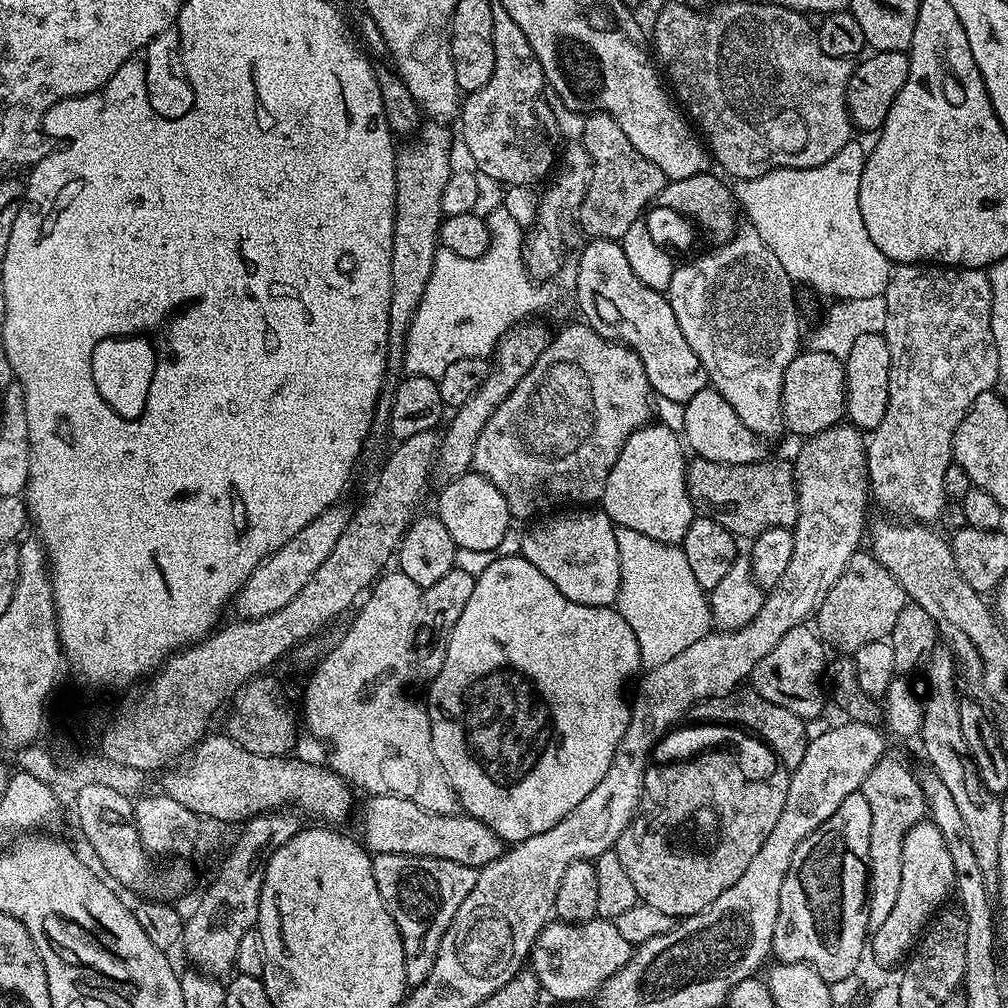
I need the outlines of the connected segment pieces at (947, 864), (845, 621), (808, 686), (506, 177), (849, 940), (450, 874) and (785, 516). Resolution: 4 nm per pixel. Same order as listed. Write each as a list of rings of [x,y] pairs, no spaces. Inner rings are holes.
[[[925,818],[916,824],[906,834],[906,842],[902,844],[902,883],[898,890],[898,898],[894,901],[894,910],[886,917],[886,922],[878,931],[870,936],[870,956],[880,968],[892,968],[903,965],[906,957],[911,953],[928,921],[942,908],[943,900],[953,895],[956,886],[954,878],[954,862],[950,862],[950,853],[946,850],[946,842],[942,834],[934,826],[931,819]]]
[[[857,550],[850,562],[846,562],[846,570],[842,570],[838,582],[834,582],[826,594],[814,617],[814,624],[829,645],[837,644],[845,648],[845,653],[854,654],[866,646],[866,642],[888,640],[905,603],[904,591],[902,586],[898,586],[894,574],[890,574],[890,570],[886,570],[886,566],[882,566],[882,562],[878,562],[871,551]]]
[[[807,623],[799,624],[794,630],[782,637],[782,642],[754,666],[750,677],[751,687],[766,702],[774,702],[774,706],[782,706],[794,714],[804,717],[805,721],[814,720],[825,715],[826,702],[826,660],[824,664],[823,639]]]
[[[498,2],[492,6],[492,25],[494,74],[490,74],[490,82],[486,82],[482,90],[463,97],[458,113],[460,136],[469,158],[476,163],[476,172],[490,174],[504,186],[532,186],[537,183],[535,180],[553,171],[558,157],[554,114],[544,97],[544,71],[518,22],[514,22],[506,6]]]
[[[863,791],[850,794],[850,798],[846,798],[842,802],[842,806],[838,806],[838,810],[834,810],[834,814],[830,814],[830,818],[826,818],[826,822],[822,822],[822,826],[818,826],[818,830],[814,830],[814,834],[810,834],[800,843],[794,850],[794,858],[790,862],[790,870],[786,870],[786,882],[782,882],[782,890],[780,891],[780,901],[778,902],[778,922],[774,926],[774,938],[772,939],[771,955],[777,961],[785,964],[808,964],[814,970],[818,970],[818,974],[822,974],[822,978],[829,982],[833,980],[841,980],[847,976],[853,975],[860,964],[860,955],[865,955],[866,941],[869,939],[868,931],[868,859],[870,858],[870,805],[867,804]]]
[[[389,852],[375,853],[372,856],[372,869],[378,894],[400,931],[409,985],[422,984],[434,966],[438,946],[454,914],[458,914],[458,906],[462,906],[466,894],[474,890],[477,869],[458,866],[458,862],[449,860],[435,860],[429,856]]]
[[[696,456],[687,461],[688,493],[693,505],[737,538],[755,538],[771,528],[791,528],[798,518],[796,470],[784,460],[765,458],[752,464],[723,464]]]

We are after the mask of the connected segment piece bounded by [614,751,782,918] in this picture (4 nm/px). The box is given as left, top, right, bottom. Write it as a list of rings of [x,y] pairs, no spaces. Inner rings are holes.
[[[707,751],[649,769],[644,775],[640,806],[614,850],[634,882],[637,897],[662,914],[683,918],[706,910],[722,890],[730,890],[742,878],[778,823],[782,802],[758,808],[724,802],[722,782],[714,778]],[[687,828],[706,828],[706,832],[688,832]]]

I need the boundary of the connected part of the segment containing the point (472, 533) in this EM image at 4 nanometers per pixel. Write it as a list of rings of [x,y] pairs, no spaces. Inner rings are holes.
[[[469,470],[456,480],[443,485],[440,491],[440,509],[438,515],[442,526],[450,530],[450,538],[454,538],[457,548],[466,550],[496,550],[498,542],[506,538],[510,530],[508,523],[513,523],[506,498],[502,498],[502,490],[494,486],[485,476],[475,470]]]

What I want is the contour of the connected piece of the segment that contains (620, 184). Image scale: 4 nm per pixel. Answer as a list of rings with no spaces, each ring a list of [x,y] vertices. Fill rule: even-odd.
[[[605,112],[584,116],[582,143],[592,159],[592,181],[578,211],[580,228],[585,237],[593,240],[623,241],[626,230],[641,223],[646,209],[664,189],[665,174],[650,158],[642,158],[642,154],[634,150],[622,126]]]

